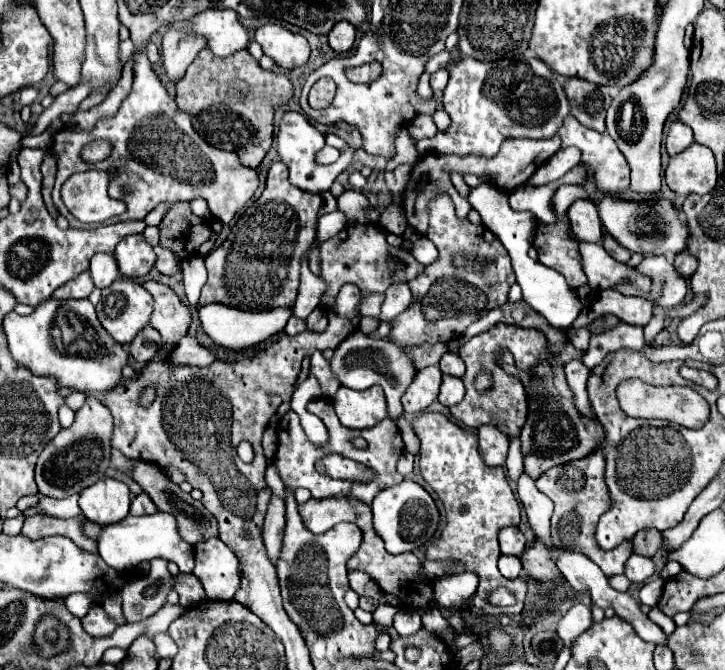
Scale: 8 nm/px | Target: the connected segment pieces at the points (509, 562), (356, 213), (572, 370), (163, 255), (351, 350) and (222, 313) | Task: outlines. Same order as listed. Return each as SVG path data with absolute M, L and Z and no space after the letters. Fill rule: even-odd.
M502 555L502 557L498 559L498 569L500 569L500 573L502 573L506 579L516 579L516 577L520 575L520 571L522 571L522 563L520 563L520 559L514 557L514 555Z
M344 191L340 197L336 197L338 209L346 215L348 223L366 223L366 209L370 207L368 199L358 191Z
M572 359L572 361L566 363L564 371L566 371L568 385L570 385L572 393L574 393L576 409L580 409L580 413L592 417L592 405L590 405L588 393L586 393L586 381L590 377L590 369L582 363L582 359Z
M154 247L156 255L158 255L158 261L156 261L156 269L164 275L172 275L172 273L178 273L182 267L180 267L180 261L176 261L176 255L170 251L170 249L164 249L164 247Z
M362 331L352 333L346 341L342 341L338 345L338 349L334 351L334 359L330 361L332 365L332 373L340 379L342 385L352 387L352 389L368 389L374 385L380 385L386 393L386 403L389 417L396 419L398 415L402 415L402 403L400 398L404 395L404 391L408 389L408 385L414 379L416 367L410 359L410 355L390 343L388 339L374 339L370 335L364 335Z
M210 303L204 307L198 307L200 323L206 331L206 335L216 343L226 349L246 349L252 345L258 345L260 341L266 341L268 337L280 333L286 327L286 321L292 315L292 309L272 309L272 311L240 311L232 309L230 305L220 305L220 303Z

